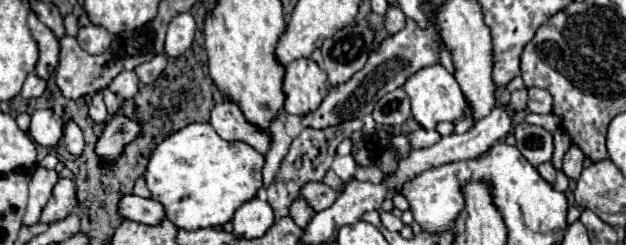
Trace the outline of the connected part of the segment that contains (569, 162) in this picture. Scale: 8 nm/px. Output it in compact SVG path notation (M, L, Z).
M571 146L567 152L565 152L565 158L563 158L563 174L569 178L569 180L577 180L581 170L583 170L583 152L575 146Z

